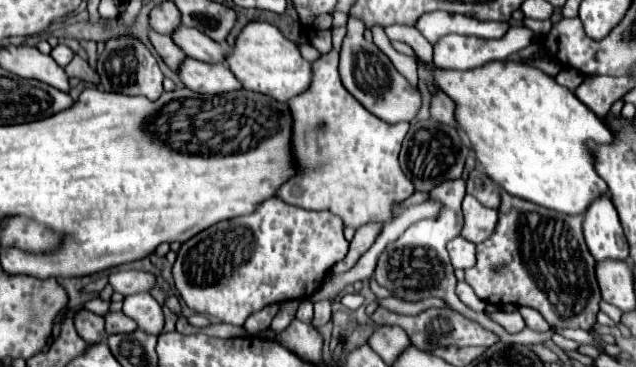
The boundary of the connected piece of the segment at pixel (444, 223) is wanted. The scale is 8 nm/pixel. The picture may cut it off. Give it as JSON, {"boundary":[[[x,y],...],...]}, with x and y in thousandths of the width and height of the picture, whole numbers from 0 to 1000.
{"boundary":[[[719,488],[719,493],[706,493],[706,499],[693,499],[693,510],[684,510],[678,526],[675,526],[675,542],[678,548],[687,548],[693,553],[693,569],[690,569],[690,586],[684,597],[665,597],[653,613],[646,613],[621,662],[615,662],[602,689],[599,689],[599,706],[593,717],[593,733],[590,733],[590,766],[637,809],[640,820],[659,820],[665,809],[693,809],[700,815],[715,847],[722,847],[725,858],[756,880],[759,891],[772,896],[775,907],[781,907],[788,918],[788,929],[800,929],[800,935],[822,935],[822,940],[835,940],[835,935],[847,935],[847,929],[860,929],[866,924],[869,902],[860,902],[860,907],[844,907],[844,902],[835,902],[835,896],[822,896],[819,907],[797,907],[791,891],[785,891],[781,880],[775,880],[772,869],[759,864],[759,858],[750,858],[747,847],[741,847],[737,837],[731,837],[722,809],[715,804],[715,749],[712,749],[712,722],[706,717],[706,695],[703,695],[703,678],[700,668],[715,651],[725,629],[725,548],[731,537],[731,493],[728,488]]]}

